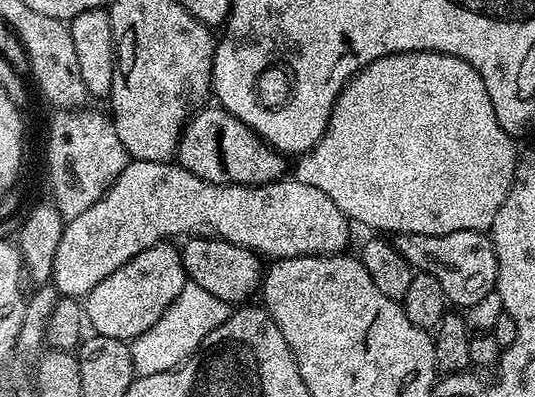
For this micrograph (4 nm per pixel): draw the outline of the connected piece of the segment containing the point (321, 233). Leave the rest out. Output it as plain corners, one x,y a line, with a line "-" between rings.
135,159
127,163
126,168
119,173
117,179
106,190
105,195
99,197
79,217
75,217
64,224
62,239
59,241
57,250
55,250
51,283
62,296
84,297
95,289
95,285
99,285
99,281
111,277
111,273
115,273
115,269
127,265
127,261
131,261
131,257
143,253
143,249
153,247
156,243
176,240
176,235
181,235
180,237
200,237
202,239
226,239
229,243
246,247
249,251
256,251
258,256
266,257
265,255
269,255
270,260
290,259
291,257
303,257
304,255
340,255
348,248
345,246
349,243
349,227
351,228
350,220
346,219
345,214
337,208
335,201
331,201
331,197
327,197
327,193
323,193
323,189
315,189
315,185
307,185
303,181
296,179
296,177
282,177
276,183
264,183
258,187
248,187
238,183
209,183
205,179
195,177
195,173
187,173
187,169
183,169
173,161
160,163
159,161

